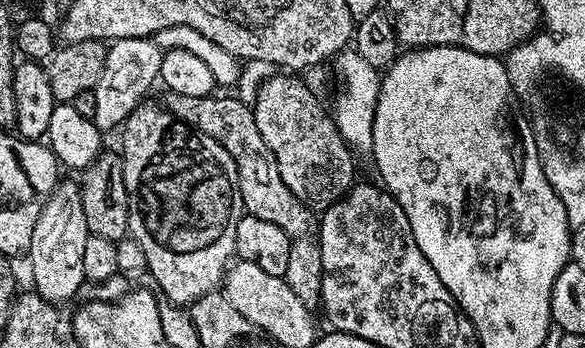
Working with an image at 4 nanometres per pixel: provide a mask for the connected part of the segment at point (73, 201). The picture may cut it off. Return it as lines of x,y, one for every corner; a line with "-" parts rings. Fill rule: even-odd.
64,179
55,185
49,197
43,203
37,226
33,226
31,235
31,280
34,291
44,300
59,306
62,300
71,300
75,291
85,284
83,279
83,260
85,242
89,235
85,222
85,210
81,206
80,185

